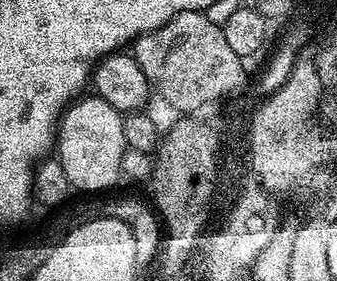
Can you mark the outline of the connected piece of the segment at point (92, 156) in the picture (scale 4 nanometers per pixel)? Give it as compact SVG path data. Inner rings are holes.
M82 96L72 103L61 116L55 154L67 172L70 187L81 190L105 190L122 177L121 157L127 149L123 136L122 114L107 100L96 96Z

